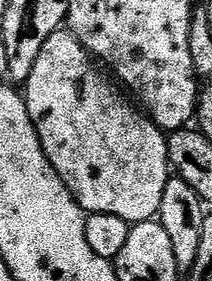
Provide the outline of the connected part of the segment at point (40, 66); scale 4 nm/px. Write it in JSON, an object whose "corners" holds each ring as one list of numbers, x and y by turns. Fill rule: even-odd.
{"corners":[[62,27,50,35,43,43,43,47,35,59,35,67,31,67,31,75,23,83,25,106,29,112,29,117,33,120,33,126,39,135,41,146,47,155,47,159,51,163,51,167,55,167,55,171,61,176,65,186,73,192,73,198,86,214,107,212,110,215,117,215,120,219,130,223,147,221,156,218,163,187,171,176,169,156,167,155,167,137,163,130,160,129,155,122,149,120,144,112,138,111,132,104,129,106,128,103,109,86,108,80,110,81,110,78,98,68,94,58,90,57,89,52,79,43,79,39,75,39,75,35,69,32,68,28]]}

